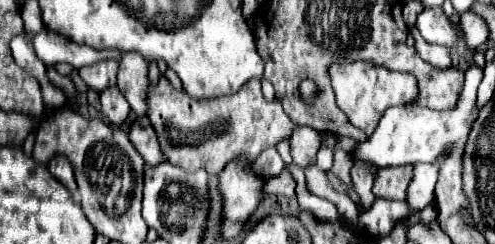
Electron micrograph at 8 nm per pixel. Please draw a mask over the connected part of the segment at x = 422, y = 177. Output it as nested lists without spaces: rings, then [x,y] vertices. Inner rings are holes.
[[[415,163],[413,179],[407,191],[407,203],[413,211],[421,211],[433,199],[433,189],[437,183],[437,165]]]

